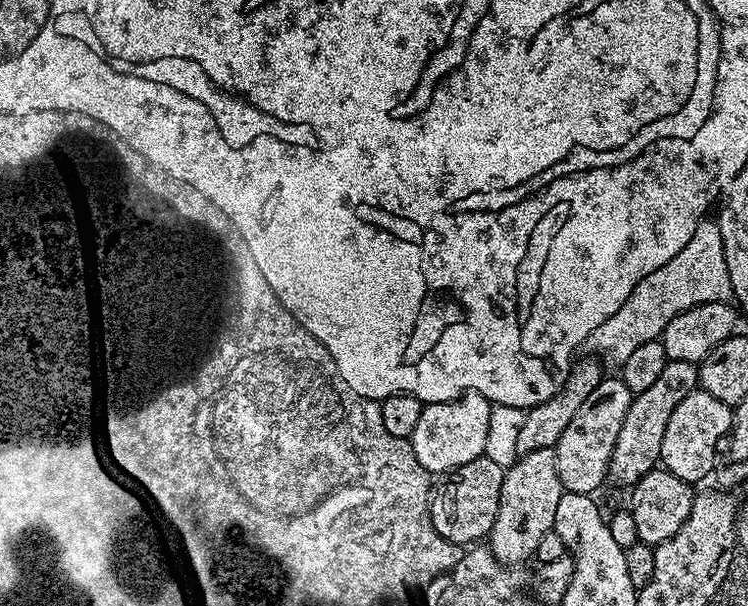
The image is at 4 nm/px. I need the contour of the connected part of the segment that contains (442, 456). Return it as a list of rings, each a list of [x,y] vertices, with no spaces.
[[[461,392],[454,400],[424,405],[418,426],[414,426],[414,434],[410,438],[418,462],[422,462],[430,474],[443,474],[483,456],[492,406],[492,401],[477,392]]]

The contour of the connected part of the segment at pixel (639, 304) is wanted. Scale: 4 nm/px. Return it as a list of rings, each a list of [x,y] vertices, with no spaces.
[[[705,218],[698,222],[690,242],[686,242],[686,246],[682,246],[682,250],[678,250],[678,254],[674,254],[666,266],[658,266],[654,274],[646,274],[646,278],[634,286],[630,298],[622,302],[618,314],[610,314],[610,318],[606,318],[606,322],[602,322],[602,326],[590,334],[587,351],[598,354],[605,365],[622,365],[635,348],[642,346],[642,342],[661,339],[670,318],[682,314],[682,310],[710,302],[727,304],[732,299],[732,283],[730,270],[726,270],[722,230],[715,219]]]

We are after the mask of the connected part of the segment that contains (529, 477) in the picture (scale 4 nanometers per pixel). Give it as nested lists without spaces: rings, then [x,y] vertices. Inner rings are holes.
[[[555,448],[534,450],[521,456],[504,473],[502,494],[498,498],[498,518],[494,518],[491,532],[506,536],[511,551],[518,552],[522,560],[531,561],[538,550],[538,542],[554,526],[554,513],[558,511],[558,498],[564,493],[558,478]]]

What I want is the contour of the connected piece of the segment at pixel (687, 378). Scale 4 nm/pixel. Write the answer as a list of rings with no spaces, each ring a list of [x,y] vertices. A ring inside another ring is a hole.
[[[669,360],[666,370],[662,370],[662,374],[646,391],[633,395],[632,405],[630,410],[626,410],[626,419],[623,420],[622,430],[618,433],[618,442],[614,442],[614,454],[608,467],[608,480],[611,483],[634,485],[660,464],[662,438],[666,435],[670,414],[674,414],[678,402],[682,402],[686,394],[697,391],[697,388],[697,365]]]

